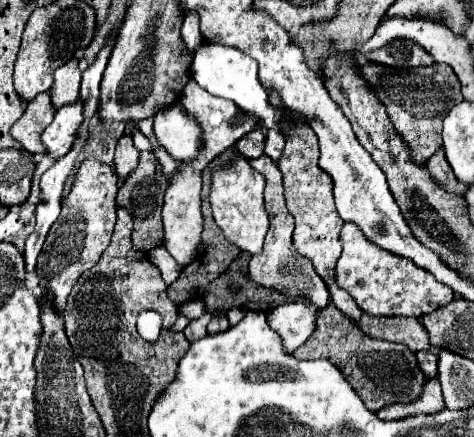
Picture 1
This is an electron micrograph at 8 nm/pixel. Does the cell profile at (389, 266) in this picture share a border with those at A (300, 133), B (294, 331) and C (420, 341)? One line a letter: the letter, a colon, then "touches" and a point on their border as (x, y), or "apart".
A: touches (335, 276)
B: apart
C: touches (390, 316)

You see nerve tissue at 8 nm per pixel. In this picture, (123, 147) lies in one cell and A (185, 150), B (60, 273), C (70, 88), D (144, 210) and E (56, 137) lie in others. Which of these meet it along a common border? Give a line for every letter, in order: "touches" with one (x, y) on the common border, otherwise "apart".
A: apart
B: touches (115, 172)
C: apart
D: touches (133, 169)
E: apart

